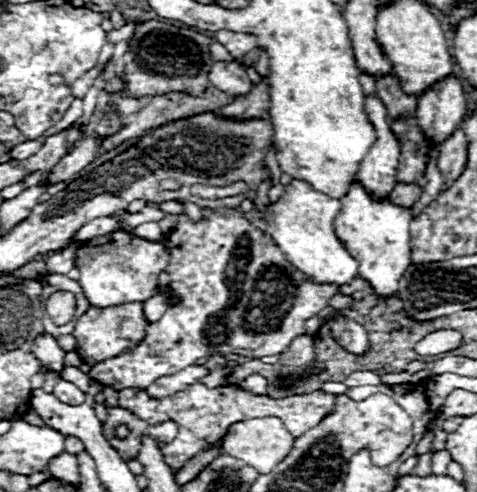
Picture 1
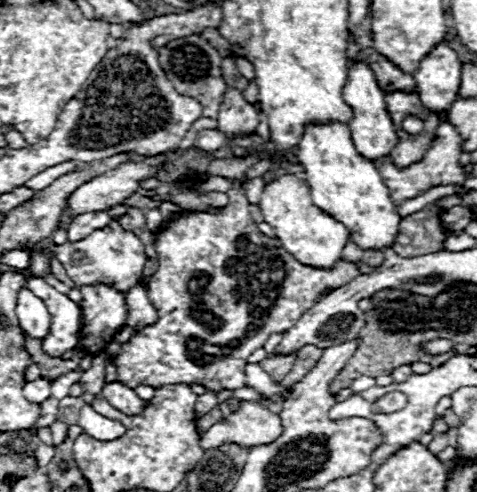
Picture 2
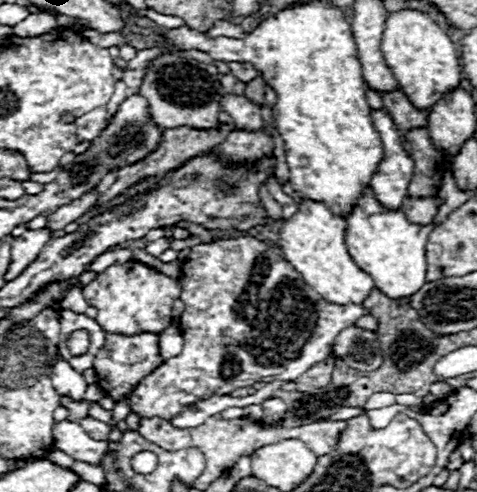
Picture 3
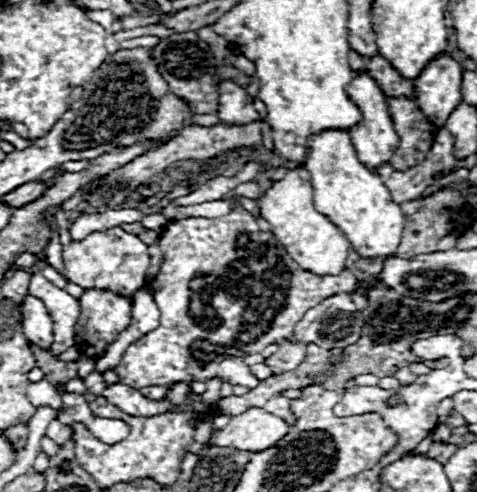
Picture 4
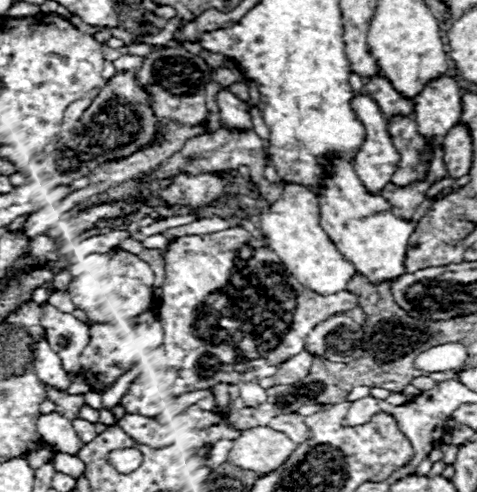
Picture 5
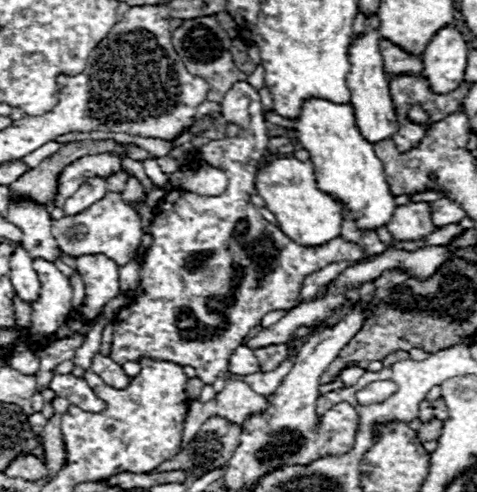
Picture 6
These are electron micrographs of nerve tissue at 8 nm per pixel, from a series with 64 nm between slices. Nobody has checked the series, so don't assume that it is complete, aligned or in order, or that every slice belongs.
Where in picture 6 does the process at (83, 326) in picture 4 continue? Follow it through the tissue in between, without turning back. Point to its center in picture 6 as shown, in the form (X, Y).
(101, 275)

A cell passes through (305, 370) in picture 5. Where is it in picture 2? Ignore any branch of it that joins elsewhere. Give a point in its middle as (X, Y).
(278, 366)

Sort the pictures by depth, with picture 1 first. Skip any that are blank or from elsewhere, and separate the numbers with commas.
1, 3, 5, 4, 2, 6

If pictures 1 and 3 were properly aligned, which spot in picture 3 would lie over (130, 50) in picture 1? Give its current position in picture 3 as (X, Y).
(139, 81)

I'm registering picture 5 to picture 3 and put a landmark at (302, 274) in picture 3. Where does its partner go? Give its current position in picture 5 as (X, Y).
(286, 265)

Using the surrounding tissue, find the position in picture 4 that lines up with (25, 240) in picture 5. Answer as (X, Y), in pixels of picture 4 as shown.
(19, 209)

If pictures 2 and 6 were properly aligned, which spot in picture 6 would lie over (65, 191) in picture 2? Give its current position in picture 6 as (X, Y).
(67, 165)

